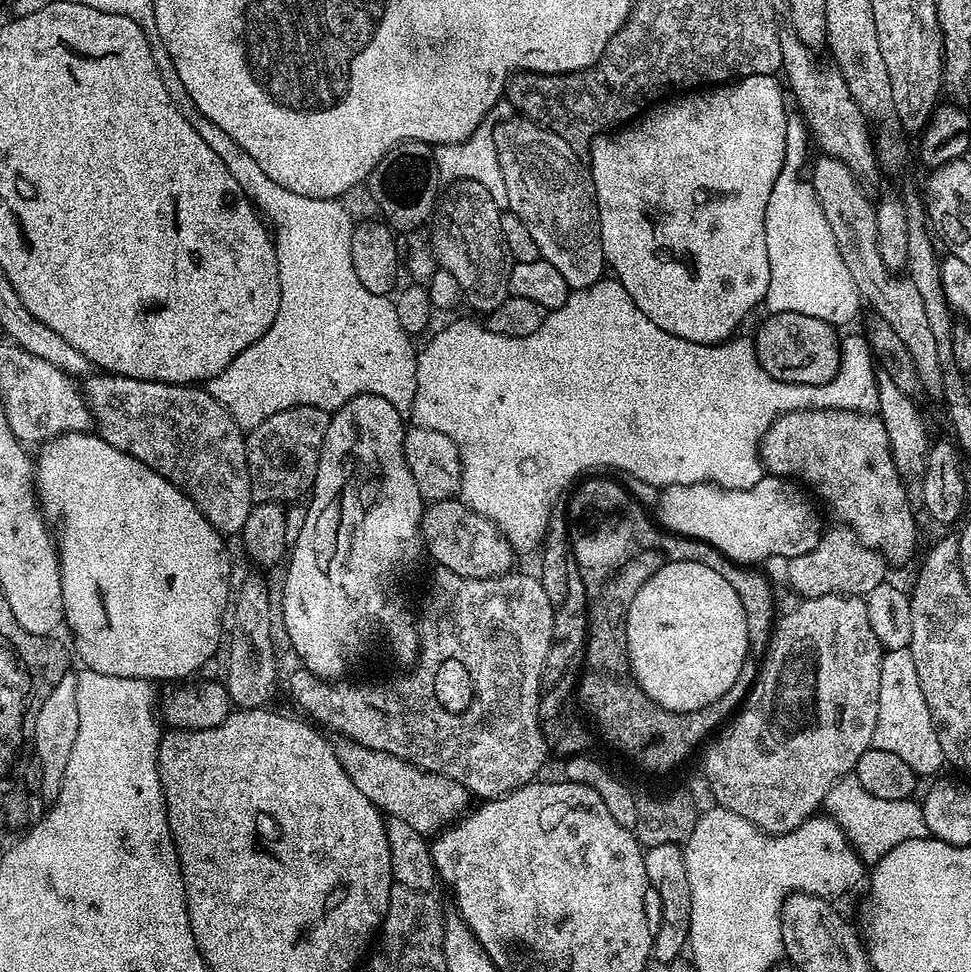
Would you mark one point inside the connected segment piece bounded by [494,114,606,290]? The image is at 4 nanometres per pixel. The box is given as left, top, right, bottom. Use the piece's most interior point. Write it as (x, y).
(547, 186)

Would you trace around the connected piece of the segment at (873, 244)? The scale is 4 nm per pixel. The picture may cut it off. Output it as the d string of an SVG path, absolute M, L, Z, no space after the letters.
M823 154L817 157L810 164L810 183L818 198L818 206L822 206L822 214L826 214L830 231L834 233L834 242L838 242L838 254L842 254L842 262L846 262L846 270L850 270L850 278L854 278L854 286L858 286L861 301L865 305L872 304L872 312L888 322L898 334L907 353L913 358L914 369L917 370L923 391L930 392L936 398L943 397L943 372L939 365L937 342L930 330L922 297L907 275L894 274L893 269L882 262L882 254L878 254L876 204L868 201L868 196L864 193L867 191L856 175L845 164L838 162L838 158Z

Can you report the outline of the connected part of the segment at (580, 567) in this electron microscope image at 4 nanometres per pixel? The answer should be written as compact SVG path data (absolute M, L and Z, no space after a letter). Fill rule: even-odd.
M588 480L585 484L579 484L575 485L576 493L567 497L569 505L566 508L566 519L570 556L584 587L588 608L594 608L604 586L642 554L654 554L659 568L670 562L694 562L694 540L665 530L653 517L652 521L644 513L643 506L636 501L639 499L623 483ZM604 528L608 528L608 532L616 528L616 536L620 536L620 544L624 544L624 548L620 548L620 556L604 556L604 552L600 552L600 556L592 556L592 552L596 552L596 548L592 548L592 544L596 544L596 532L600 532L600 540L604 540Z

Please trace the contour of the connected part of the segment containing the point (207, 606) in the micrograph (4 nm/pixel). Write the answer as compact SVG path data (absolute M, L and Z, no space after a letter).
M91 431L86 432L67 432L64 436L56 436L53 440L47 441L39 449L40 457L37 455L34 460L36 470L36 491L40 498L40 503L47 515L53 521L60 520L60 532L58 528L58 547L60 549L60 573L62 574L62 602L64 603L64 624L66 628L72 631L72 640L76 643L76 652L84 659L82 662L84 668L93 668L98 674L114 674L118 678L138 678L149 682L157 682L156 680L176 680L172 682L184 682L187 676L192 676L212 655L216 652L216 647L220 644L220 623L224 620L224 607L226 609L230 604L230 594L228 598L228 579L232 576L232 564L228 561L228 548L225 537L221 536L218 530L214 530L214 526L210 526L210 522L206 522L206 518L198 510L198 506L194 506L194 502L182 490L178 490L166 478L162 478L162 474L158 474L154 470L150 470L150 466L146 466L146 462L138 462L138 458L134 458L129 452L118 450L114 446L110 446L110 442L106 442L98 434Z

